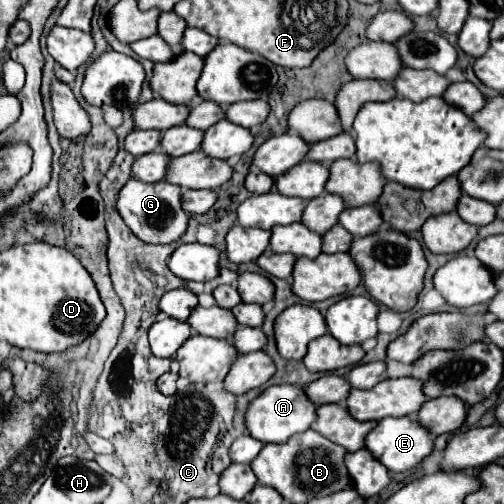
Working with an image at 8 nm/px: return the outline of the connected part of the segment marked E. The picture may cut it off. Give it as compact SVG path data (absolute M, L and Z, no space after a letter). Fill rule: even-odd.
M386 417L378 423L376 429L368 433L366 449L370 449L372 455L378 461L382 461L390 471L408 471L432 453L434 439L426 427L422 427L418 421L410 417Z

